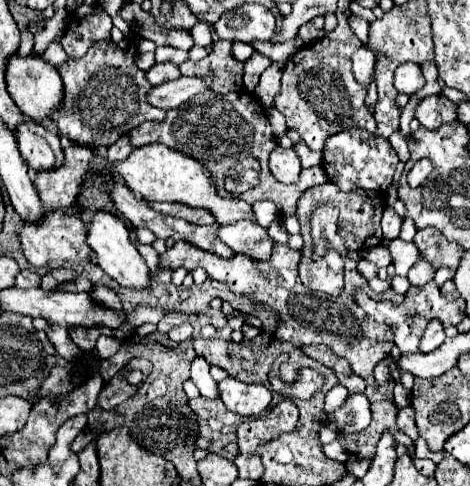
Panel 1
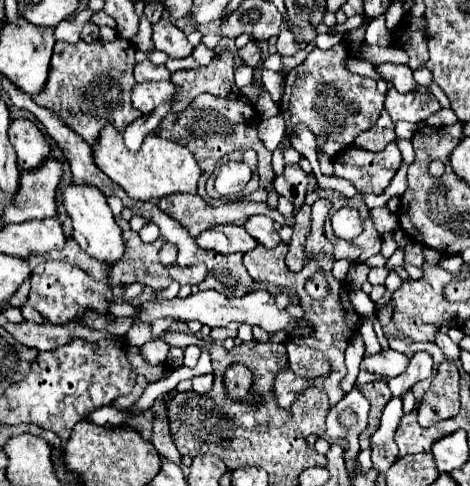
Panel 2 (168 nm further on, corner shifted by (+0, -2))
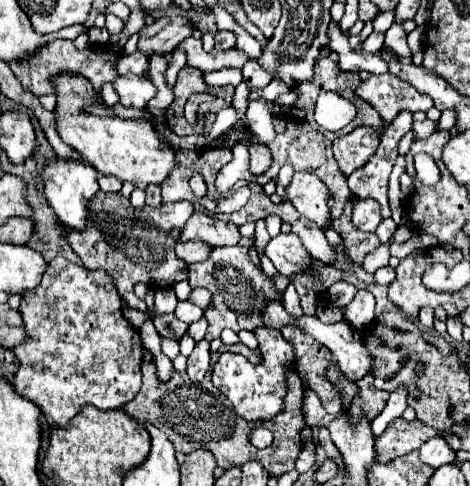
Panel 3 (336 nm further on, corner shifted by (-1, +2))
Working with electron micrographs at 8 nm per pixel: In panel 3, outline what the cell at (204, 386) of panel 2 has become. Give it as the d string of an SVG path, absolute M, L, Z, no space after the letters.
M203 339L195 345L193 353L189 355L187 375L191 381L203 381L207 369L209 369L209 341Z

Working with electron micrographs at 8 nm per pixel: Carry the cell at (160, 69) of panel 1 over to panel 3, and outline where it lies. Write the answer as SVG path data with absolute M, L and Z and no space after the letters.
M141 51L137 53L131 53L131 55L123 55L121 61L117 61L117 71L121 75L127 75L127 73L135 73L135 75L145 75L149 71L149 57Z

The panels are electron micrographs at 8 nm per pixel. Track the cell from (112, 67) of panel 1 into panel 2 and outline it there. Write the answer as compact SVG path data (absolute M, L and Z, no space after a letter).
M120 37L110 43L78 41L76 45L72 45L56 41L44 91L34 95L32 99L42 107L54 109L68 127L84 137L88 145L92 145L98 139L102 127L114 125L116 129L124 131L134 119L142 117L130 101L132 87L136 85L132 77L134 63L134 45L130 41L122 41Z

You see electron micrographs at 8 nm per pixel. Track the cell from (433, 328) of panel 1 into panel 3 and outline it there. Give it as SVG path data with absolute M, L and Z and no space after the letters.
M399 385L399 387L391 393L385 409L383 409L381 415L377 415L377 419L371 423L371 429L373 429L373 437L375 437L375 439L379 439L379 437L385 433L387 425L389 425L393 419L401 417L401 413L403 413L405 407L407 407L407 397L409 397L409 391L407 391L405 385Z

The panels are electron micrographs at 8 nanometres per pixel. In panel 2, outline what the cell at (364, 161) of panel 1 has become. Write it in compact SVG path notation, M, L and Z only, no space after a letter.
M392 141L380 153L368 153L364 149L344 149L334 157L336 177L348 179L360 193L382 195L402 165L402 155L396 141Z

